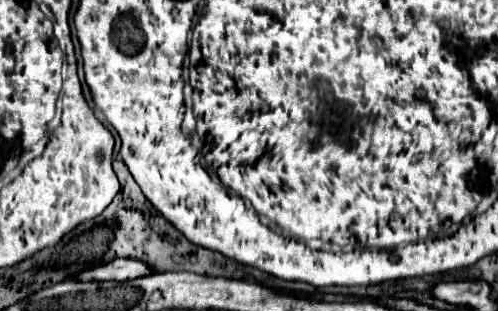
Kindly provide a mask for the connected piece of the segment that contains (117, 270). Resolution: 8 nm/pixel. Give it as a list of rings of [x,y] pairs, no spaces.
[[[114,259],[102,267],[94,267],[78,275],[76,279],[114,279],[114,281],[126,281],[126,279],[138,279],[152,275],[154,269],[148,263],[136,261],[136,259]]]

